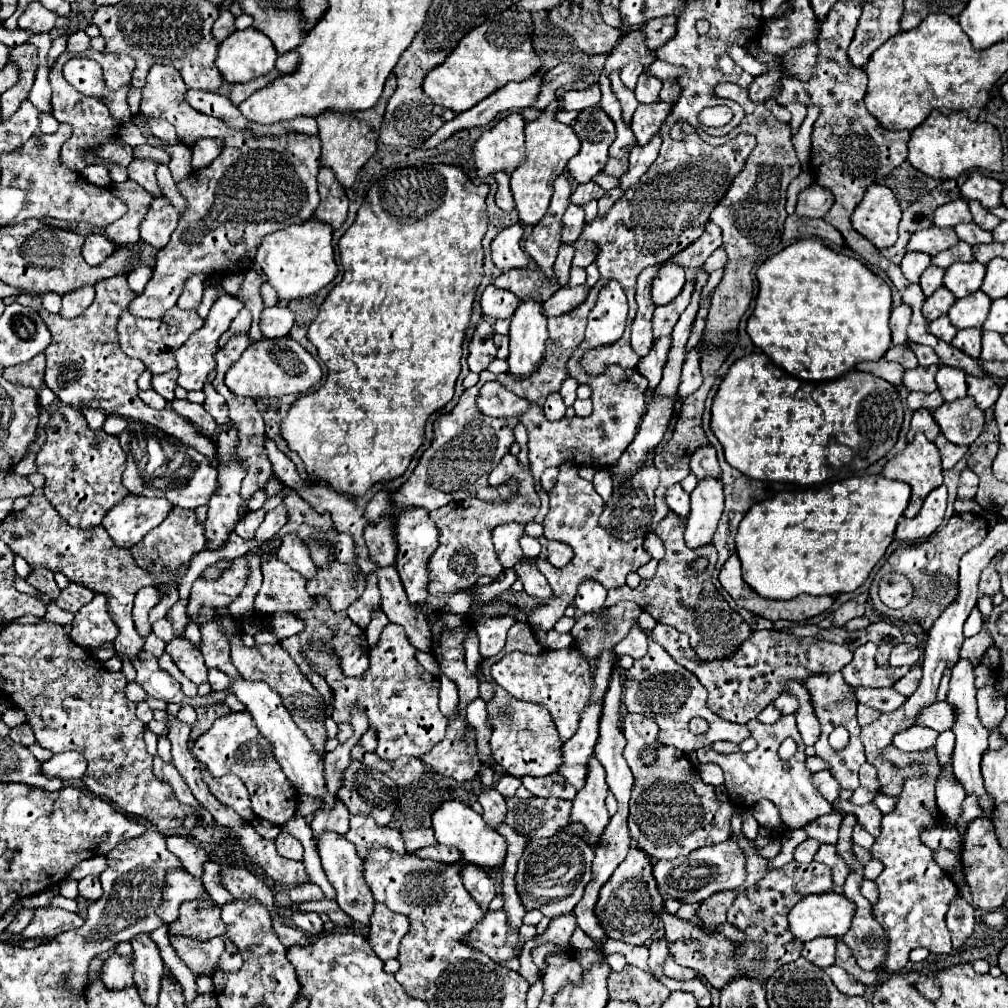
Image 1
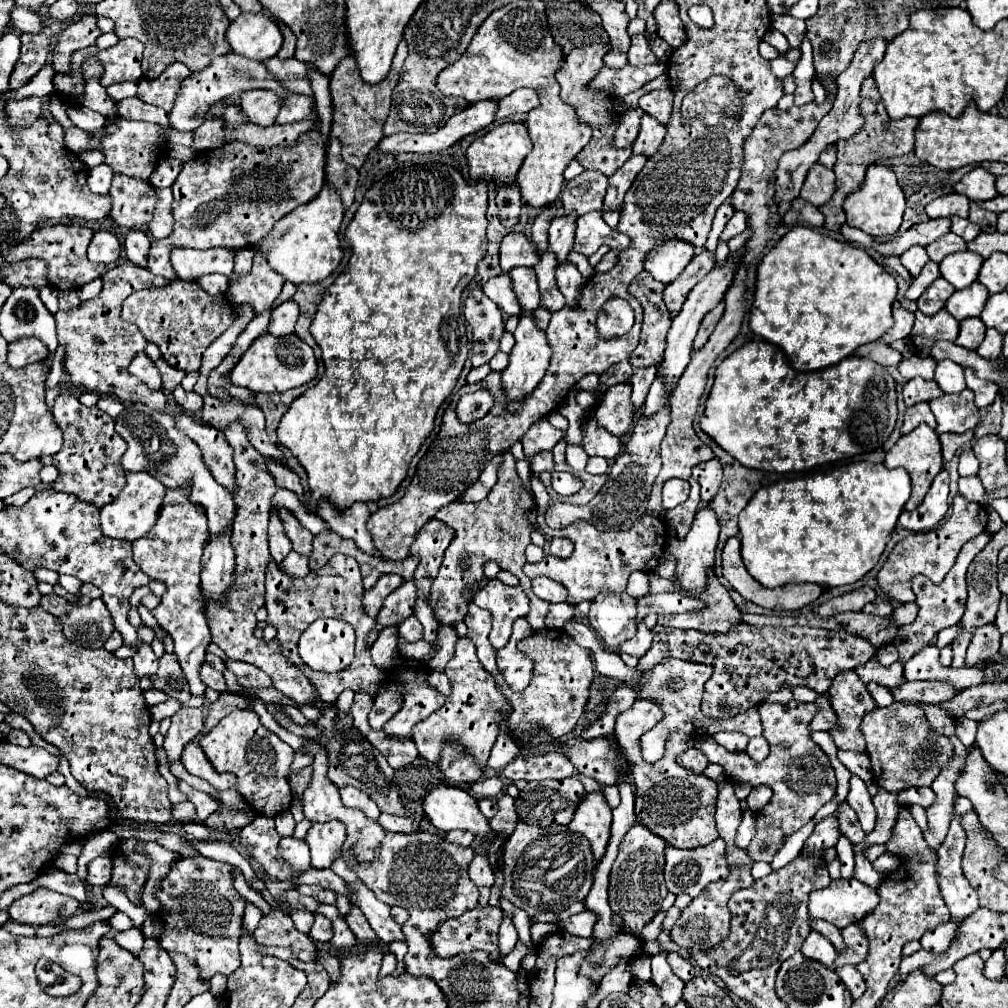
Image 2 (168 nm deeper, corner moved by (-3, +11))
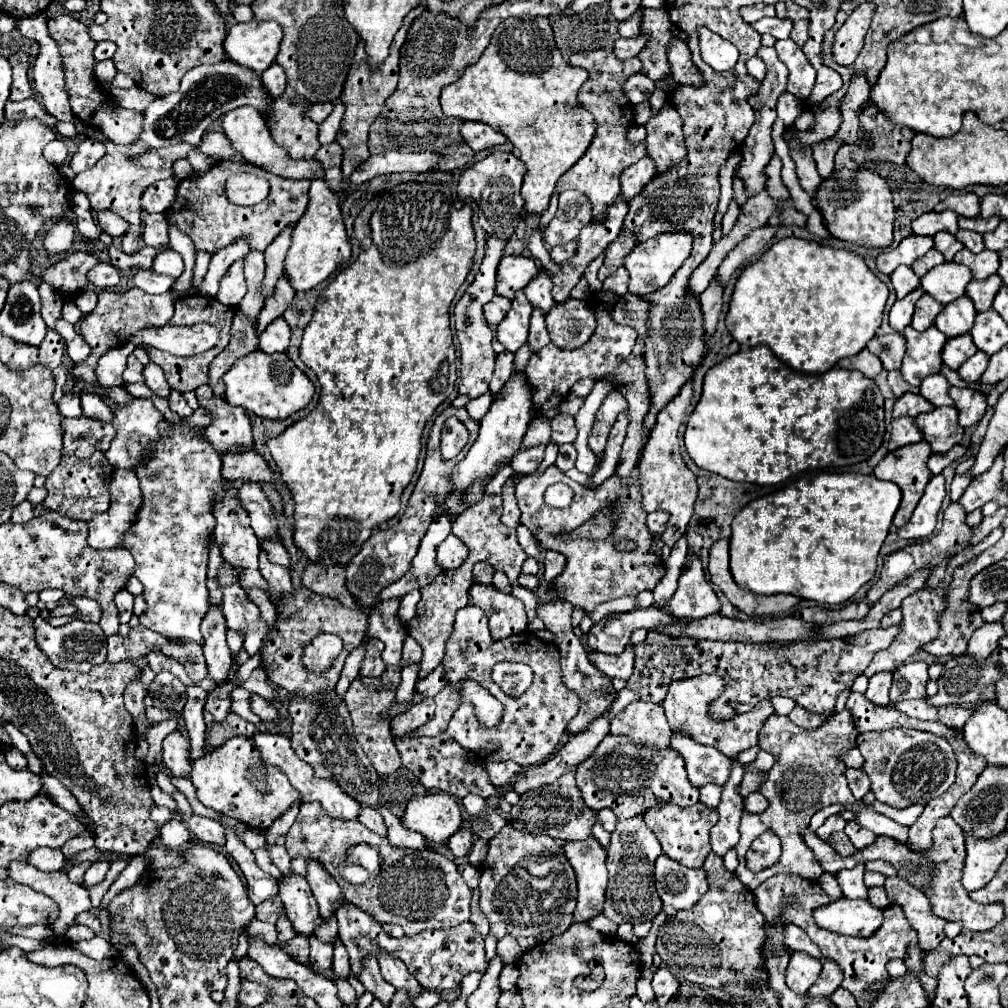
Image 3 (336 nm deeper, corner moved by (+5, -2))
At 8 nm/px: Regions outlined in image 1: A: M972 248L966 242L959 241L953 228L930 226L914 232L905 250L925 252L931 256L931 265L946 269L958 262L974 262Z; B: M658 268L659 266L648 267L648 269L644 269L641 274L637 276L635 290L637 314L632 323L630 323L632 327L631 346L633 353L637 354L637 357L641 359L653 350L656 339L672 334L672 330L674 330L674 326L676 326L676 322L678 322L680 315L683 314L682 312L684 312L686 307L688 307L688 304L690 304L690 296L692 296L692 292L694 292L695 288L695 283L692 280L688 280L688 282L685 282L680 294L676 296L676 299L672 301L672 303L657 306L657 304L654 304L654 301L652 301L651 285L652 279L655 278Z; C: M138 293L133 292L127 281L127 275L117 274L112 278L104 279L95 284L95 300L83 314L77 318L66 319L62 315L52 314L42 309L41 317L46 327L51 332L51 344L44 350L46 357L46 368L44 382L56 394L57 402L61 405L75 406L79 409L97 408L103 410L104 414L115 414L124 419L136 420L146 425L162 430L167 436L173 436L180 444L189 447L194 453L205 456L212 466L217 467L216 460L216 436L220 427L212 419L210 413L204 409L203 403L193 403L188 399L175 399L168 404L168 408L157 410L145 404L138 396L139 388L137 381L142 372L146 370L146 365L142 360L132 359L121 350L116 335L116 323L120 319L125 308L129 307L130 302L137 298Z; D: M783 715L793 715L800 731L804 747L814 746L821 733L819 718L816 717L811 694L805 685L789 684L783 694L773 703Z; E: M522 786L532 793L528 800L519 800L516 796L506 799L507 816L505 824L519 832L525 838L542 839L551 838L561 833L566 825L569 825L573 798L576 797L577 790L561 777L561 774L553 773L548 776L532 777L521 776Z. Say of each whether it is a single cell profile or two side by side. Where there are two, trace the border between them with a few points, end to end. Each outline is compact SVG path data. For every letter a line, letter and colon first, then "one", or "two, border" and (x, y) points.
A: two, border (958, 240), (949, 248), (931, 257)
B: two, border (657, 306), (651, 317), (652, 332), (657, 338)
C: two, border (168, 408), (185, 417), (202, 433), (213, 437)
D: two, border (785, 692), (793, 694), (798, 700), (799, 707), (793, 715)
E: two, border (532, 795), (544, 797), (557, 796), (572, 801)

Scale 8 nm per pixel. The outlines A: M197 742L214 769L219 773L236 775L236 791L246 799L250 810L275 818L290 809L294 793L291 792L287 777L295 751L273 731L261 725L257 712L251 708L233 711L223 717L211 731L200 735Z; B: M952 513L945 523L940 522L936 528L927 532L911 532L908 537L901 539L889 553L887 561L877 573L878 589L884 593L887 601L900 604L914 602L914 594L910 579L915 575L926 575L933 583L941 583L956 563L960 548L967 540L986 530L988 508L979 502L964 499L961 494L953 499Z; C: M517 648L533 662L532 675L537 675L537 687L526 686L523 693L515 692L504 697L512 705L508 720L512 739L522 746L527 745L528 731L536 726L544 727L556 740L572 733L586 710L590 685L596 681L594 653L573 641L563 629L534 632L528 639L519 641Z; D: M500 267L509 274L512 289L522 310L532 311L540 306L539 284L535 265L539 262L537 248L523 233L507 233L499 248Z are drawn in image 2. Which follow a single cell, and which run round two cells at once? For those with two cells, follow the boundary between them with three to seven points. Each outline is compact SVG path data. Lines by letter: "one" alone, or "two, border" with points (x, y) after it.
A: one
B: one
C: one
D: two, border (533, 268), (522, 265), (514, 266), (508, 273)

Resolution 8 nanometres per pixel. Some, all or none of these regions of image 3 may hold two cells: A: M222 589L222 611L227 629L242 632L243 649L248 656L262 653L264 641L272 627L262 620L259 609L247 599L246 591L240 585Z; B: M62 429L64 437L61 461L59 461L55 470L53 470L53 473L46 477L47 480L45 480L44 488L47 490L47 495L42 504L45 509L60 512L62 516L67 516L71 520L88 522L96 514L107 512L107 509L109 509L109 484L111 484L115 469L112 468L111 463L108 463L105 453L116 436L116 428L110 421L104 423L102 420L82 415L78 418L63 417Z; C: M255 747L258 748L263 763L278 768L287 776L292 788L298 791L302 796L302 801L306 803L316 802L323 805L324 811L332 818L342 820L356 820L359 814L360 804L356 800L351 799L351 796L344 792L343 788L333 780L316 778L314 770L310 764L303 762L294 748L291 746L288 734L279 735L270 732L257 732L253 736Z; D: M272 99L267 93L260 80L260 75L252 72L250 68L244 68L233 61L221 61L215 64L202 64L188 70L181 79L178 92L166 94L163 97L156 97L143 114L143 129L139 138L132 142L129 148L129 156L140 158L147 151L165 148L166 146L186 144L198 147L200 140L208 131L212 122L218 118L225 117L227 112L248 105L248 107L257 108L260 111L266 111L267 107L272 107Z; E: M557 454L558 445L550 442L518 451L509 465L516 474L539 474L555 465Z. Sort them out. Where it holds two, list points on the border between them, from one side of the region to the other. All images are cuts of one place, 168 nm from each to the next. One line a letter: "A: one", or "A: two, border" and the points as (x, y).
A: one
B: one
C: one
D: one
E: two, border (546, 445), (542, 459), (534, 472)

